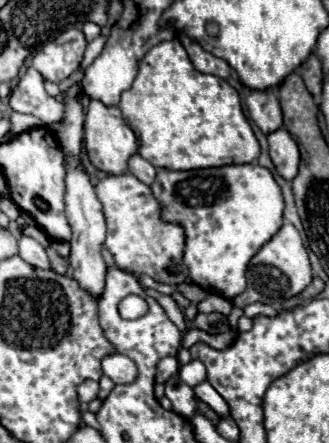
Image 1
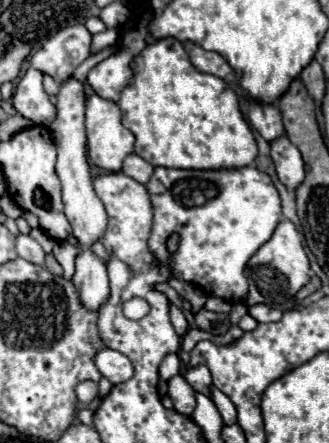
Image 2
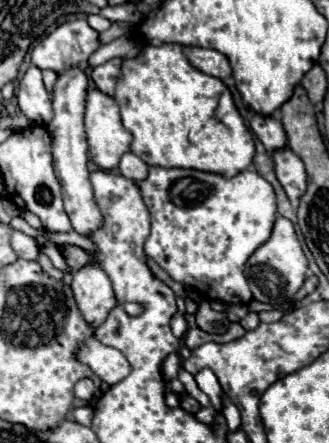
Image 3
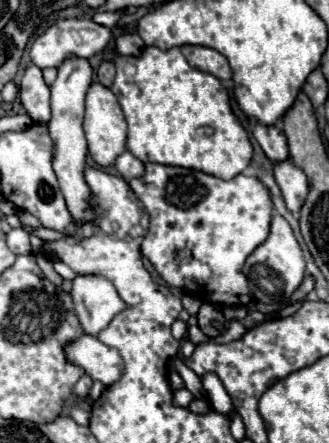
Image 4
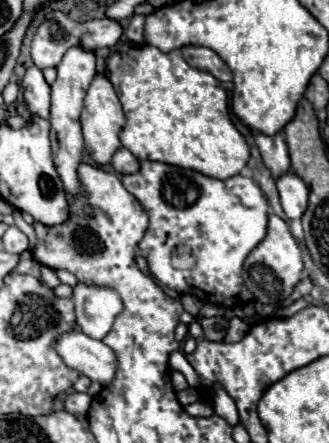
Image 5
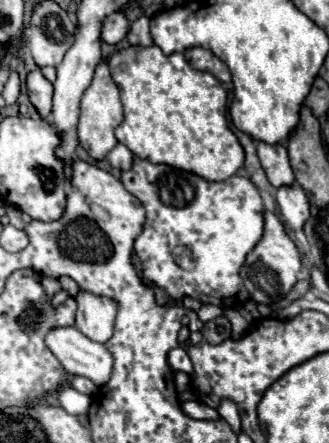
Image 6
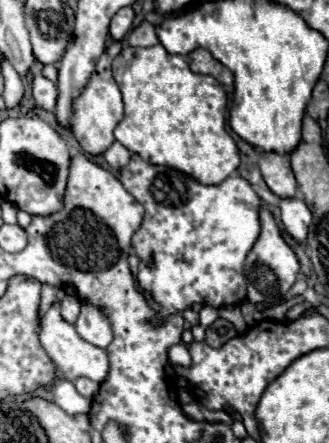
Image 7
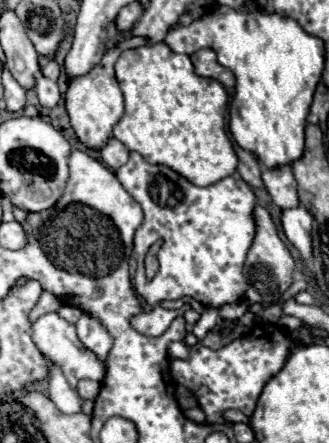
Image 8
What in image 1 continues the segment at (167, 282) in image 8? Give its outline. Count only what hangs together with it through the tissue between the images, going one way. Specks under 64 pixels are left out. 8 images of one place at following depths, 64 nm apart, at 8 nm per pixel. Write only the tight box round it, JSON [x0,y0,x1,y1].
[156,164,284,298]

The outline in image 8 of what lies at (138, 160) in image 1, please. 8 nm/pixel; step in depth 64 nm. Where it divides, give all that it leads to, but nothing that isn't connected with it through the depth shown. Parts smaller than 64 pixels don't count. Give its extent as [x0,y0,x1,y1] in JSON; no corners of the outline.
[100,138,128,172]

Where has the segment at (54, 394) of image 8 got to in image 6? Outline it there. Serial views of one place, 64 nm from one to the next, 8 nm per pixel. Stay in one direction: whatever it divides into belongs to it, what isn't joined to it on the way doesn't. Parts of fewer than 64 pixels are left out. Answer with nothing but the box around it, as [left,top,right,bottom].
[58,384,90,416]

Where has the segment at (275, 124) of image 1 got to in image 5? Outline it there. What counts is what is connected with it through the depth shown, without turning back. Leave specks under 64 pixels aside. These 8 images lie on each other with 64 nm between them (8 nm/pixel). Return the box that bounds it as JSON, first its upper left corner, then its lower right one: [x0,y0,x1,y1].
[256,132,290,180]

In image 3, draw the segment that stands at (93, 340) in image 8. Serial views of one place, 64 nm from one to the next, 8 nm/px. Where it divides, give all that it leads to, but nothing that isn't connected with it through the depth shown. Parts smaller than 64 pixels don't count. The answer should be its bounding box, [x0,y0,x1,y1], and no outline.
[72,266,116,328]

